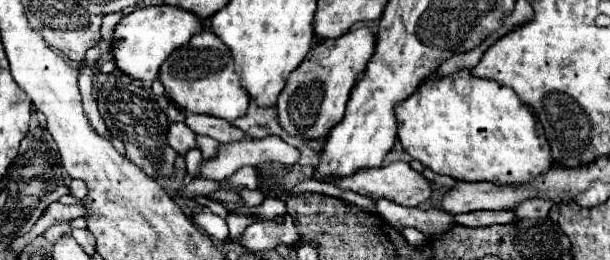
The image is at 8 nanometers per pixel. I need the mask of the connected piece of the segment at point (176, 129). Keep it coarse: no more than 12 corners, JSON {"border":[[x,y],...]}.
{"border":[[171,123],[167,143],[179,155],[195,147],[185,123]]}

